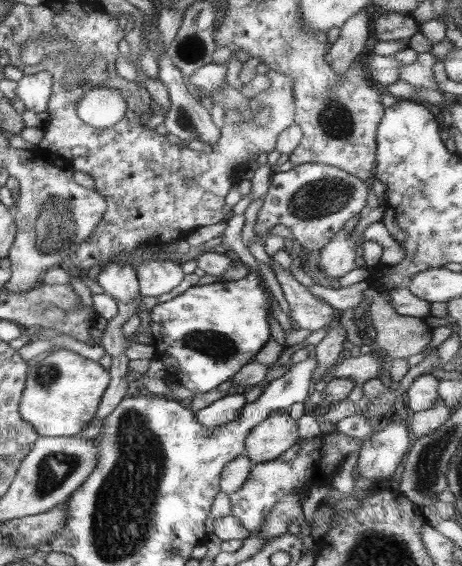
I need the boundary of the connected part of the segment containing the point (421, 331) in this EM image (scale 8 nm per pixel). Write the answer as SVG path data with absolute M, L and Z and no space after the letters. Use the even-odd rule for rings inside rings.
M372 288L365 289L362 293L367 301L371 301L366 304L366 307L371 314L373 326L377 330L377 337L375 337L377 345L383 349L385 354L392 359L409 358L423 353L427 349L427 345L431 341L432 330L428 329L429 324L425 324L424 319L398 314L389 302L389 298L376 293Z

